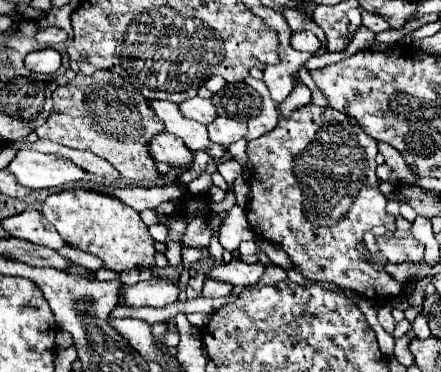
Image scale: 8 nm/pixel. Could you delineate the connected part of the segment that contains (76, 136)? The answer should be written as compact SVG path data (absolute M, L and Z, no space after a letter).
M99 70L91 76L75 74L75 78L65 86L57 86L53 92L53 112L45 124L35 130L39 140L51 140L67 148L91 150L113 164L127 184L135 186L161 176L149 154L149 138L157 136L157 132L165 132L165 126L161 126L153 110L149 110L149 100L111 70Z

